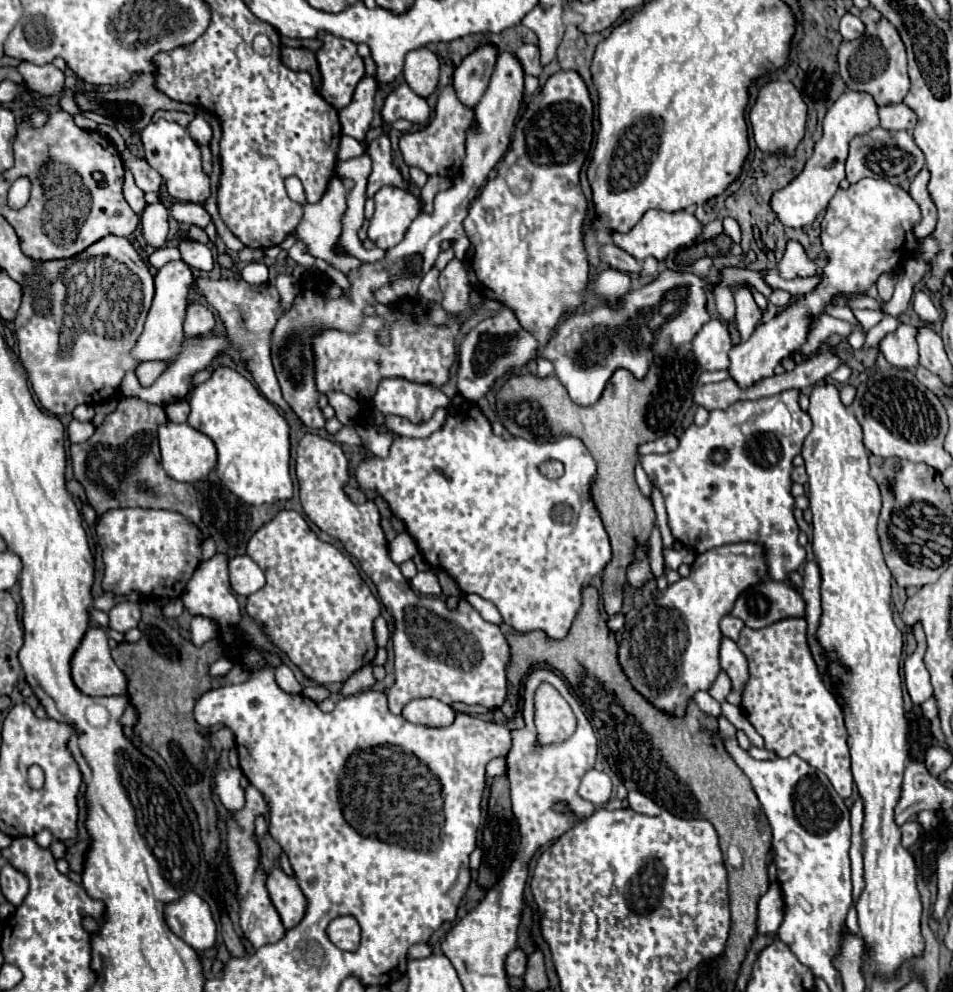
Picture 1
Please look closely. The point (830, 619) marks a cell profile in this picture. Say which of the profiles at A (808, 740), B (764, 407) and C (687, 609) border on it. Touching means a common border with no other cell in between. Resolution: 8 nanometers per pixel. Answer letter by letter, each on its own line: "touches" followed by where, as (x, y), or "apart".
A: touches (848, 745)
B: touches (809, 431)
C: apart

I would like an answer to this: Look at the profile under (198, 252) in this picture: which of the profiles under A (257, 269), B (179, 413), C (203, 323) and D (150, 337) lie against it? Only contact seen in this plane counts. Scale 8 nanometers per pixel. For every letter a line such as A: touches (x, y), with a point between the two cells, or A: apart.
A: apart
B: apart
C: apart
D: touches (188, 264)

